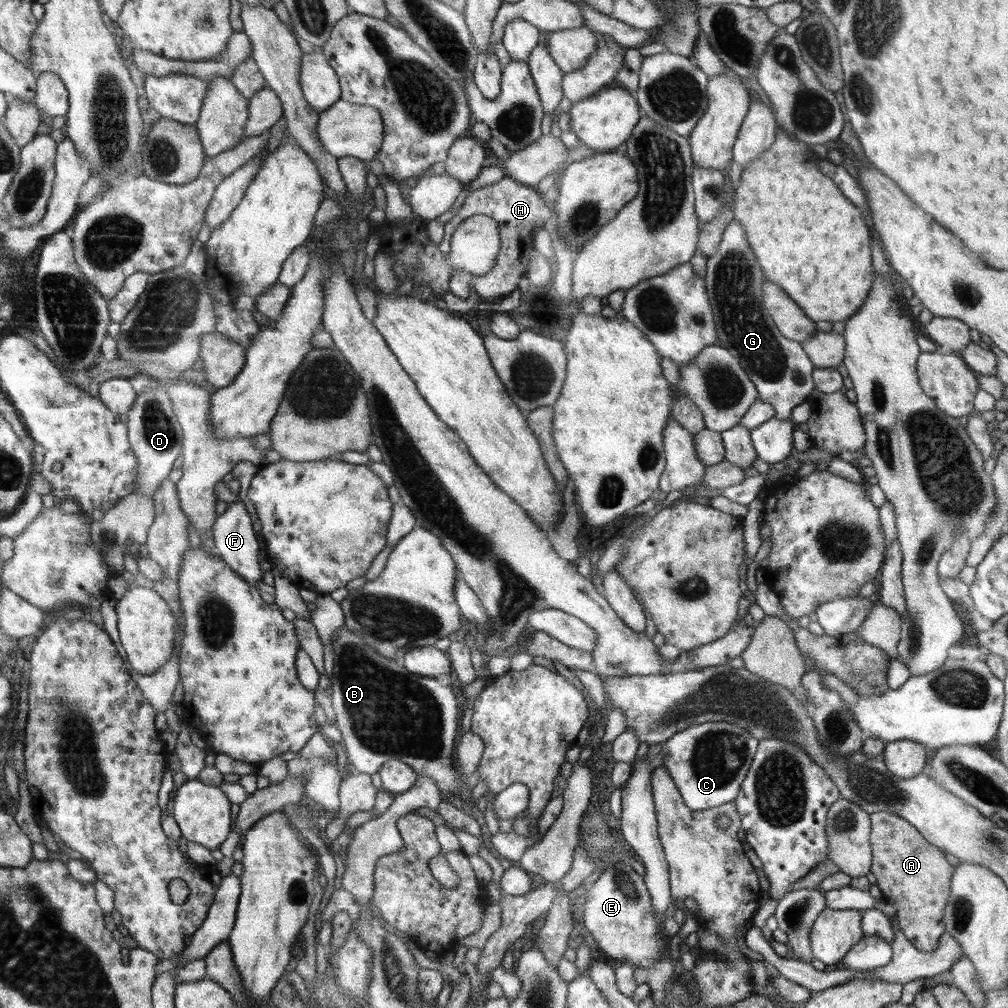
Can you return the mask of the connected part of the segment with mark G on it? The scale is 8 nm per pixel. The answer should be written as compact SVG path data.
M732 219L727 228L724 229L722 240L719 242L716 252L707 260L704 280L710 308L712 308L715 322L718 324L716 326L718 345L730 351L730 354L738 359L739 364L742 365L750 380L755 384L759 394L758 399L774 408L774 418L790 421L794 408L804 402L815 389L813 381L815 366L801 344L786 339L770 318L762 300L762 281L766 279L758 262L756 262L757 256L749 245L745 230L736 219Z

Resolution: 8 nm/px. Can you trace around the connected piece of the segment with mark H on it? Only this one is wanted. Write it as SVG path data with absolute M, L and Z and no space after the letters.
M504 175L500 181L492 185L484 185L472 191L457 210L457 214L444 223L444 237L439 244L439 249L444 255L448 255L452 233L460 222L475 214L486 214L497 222L501 238L500 250L496 263L488 274L476 277L462 270L454 271L448 283L449 292L464 301L470 298L471 292L474 292L479 296L481 306L485 307L495 308L495 305L500 307L500 300L503 302L503 307L512 306L520 280L528 274L530 252L535 248L534 234L552 218L552 210L549 206L549 202L537 188L524 185L508 175Z

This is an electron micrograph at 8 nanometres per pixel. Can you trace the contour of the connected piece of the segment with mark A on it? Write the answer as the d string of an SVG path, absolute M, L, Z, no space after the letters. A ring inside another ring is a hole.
M881 811L869 815L870 844L873 852L871 872L876 877L876 886L885 901L897 910L897 920L904 936L922 952L934 952L939 947L939 940L945 931L944 909L949 901L952 873L955 867L948 863L942 849L930 844L912 824L896 814Z

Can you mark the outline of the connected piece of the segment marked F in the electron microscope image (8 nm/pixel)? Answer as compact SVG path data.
M242 501L228 504L227 510L215 518L213 527L213 552L216 553L234 572L237 572L248 583L256 586L262 581L260 562L260 546L256 532L252 529L252 518Z

